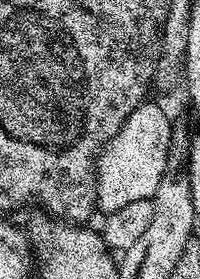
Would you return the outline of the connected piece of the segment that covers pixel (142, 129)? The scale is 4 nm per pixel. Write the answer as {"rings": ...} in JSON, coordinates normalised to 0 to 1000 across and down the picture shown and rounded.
{"rings":[[[760,355],[730,358],[595,455],[595,470],[505,538],[485,566],[485,749],[540,771],[635,742],[635,728],[680,728],[690,713],[760,713],[780,674],[840,599],[840,530],[875,459],[845,437],[825,391],[780,376]]]}

